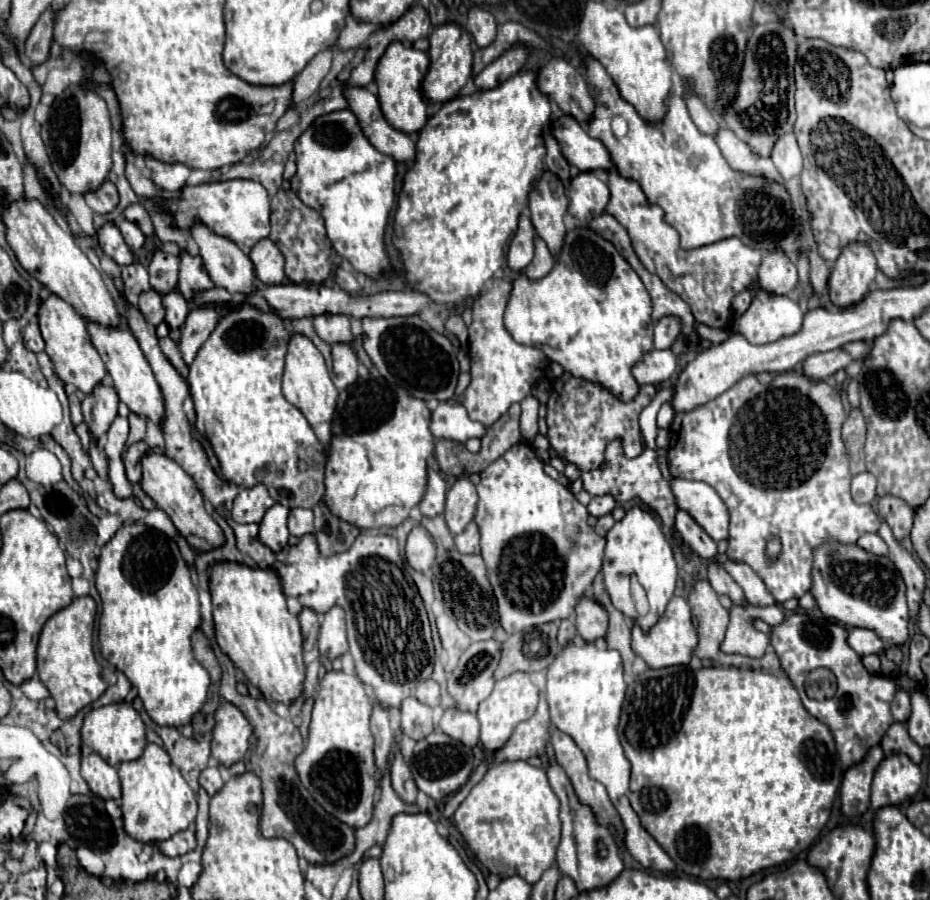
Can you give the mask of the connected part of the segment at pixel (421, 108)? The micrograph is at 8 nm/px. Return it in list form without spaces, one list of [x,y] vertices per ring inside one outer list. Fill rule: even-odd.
[[[392,41],[376,65],[374,81],[378,85],[380,109],[384,113],[384,119],[398,131],[404,131],[404,133],[420,131],[420,127],[424,127],[428,119],[426,115],[428,103],[420,93],[420,85],[428,71],[428,65],[430,65],[430,59],[424,51],[418,51],[412,45],[406,45],[400,41]]]

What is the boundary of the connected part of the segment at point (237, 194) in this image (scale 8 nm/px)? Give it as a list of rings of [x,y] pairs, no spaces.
[[[232,179],[232,181],[210,181],[202,185],[186,185],[180,191],[180,197],[176,199],[160,199],[162,207],[168,203],[176,203],[176,211],[170,211],[172,225],[190,231],[194,223],[202,223],[208,229],[212,229],[216,235],[222,235],[230,241],[234,241],[244,253],[250,253],[250,249],[270,233],[270,197],[256,181],[246,179]]]

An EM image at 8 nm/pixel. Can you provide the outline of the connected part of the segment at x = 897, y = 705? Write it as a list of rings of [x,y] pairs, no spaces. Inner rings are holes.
[[[898,689],[892,701],[892,715],[898,723],[906,723],[910,717],[910,695],[904,689]]]

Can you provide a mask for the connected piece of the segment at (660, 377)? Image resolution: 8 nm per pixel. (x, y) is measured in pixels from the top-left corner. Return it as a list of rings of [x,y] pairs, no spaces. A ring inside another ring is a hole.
[[[652,349],[648,351],[634,367],[632,367],[632,375],[636,379],[638,385],[662,385],[666,381],[670,381],[676,373],[676,355],[666,349],[666,351],[658,351]]]

